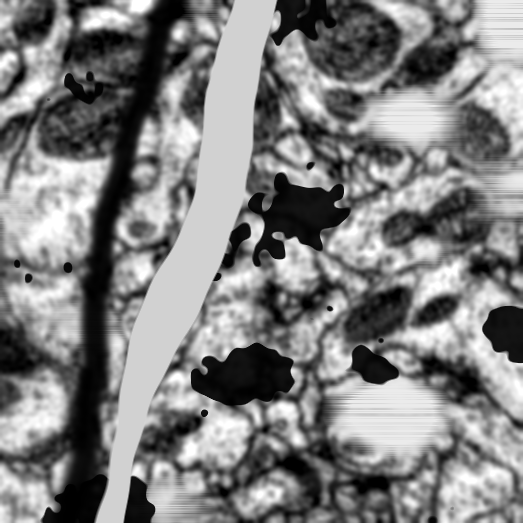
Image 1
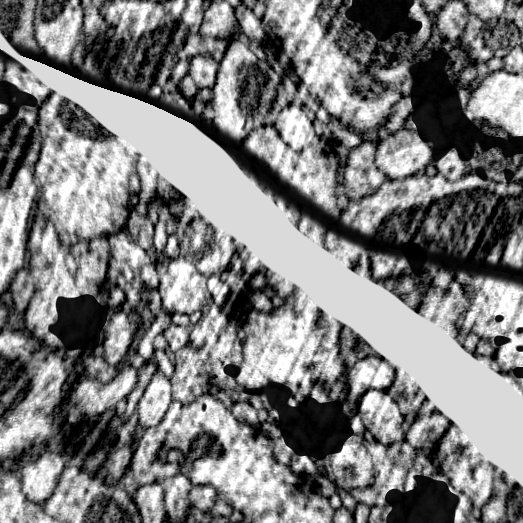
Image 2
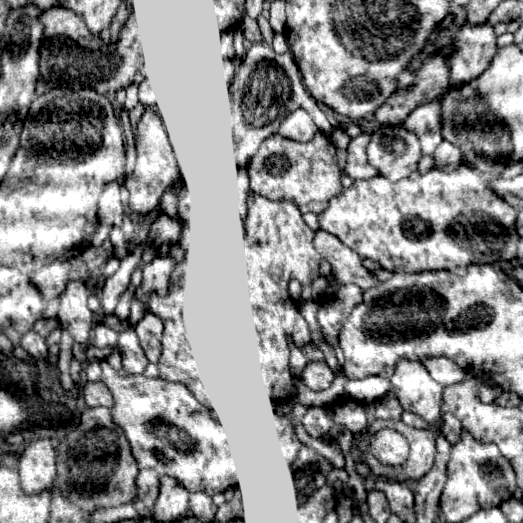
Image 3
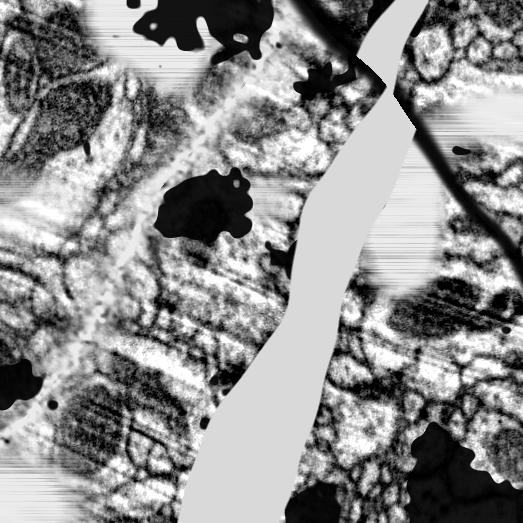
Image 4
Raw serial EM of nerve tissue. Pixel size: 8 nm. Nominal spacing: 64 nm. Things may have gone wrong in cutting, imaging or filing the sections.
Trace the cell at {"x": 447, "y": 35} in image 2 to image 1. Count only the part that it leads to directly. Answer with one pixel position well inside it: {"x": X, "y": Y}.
{"x": 456, "y": 6}

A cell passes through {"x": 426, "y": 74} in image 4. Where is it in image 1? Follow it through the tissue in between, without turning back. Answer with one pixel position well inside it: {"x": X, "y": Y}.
{"x": 471, "y": 64}

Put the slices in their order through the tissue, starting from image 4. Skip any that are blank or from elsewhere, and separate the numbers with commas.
4, 3, 1, 2

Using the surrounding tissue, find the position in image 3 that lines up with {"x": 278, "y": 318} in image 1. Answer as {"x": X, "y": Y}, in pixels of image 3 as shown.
{"x": 294, "y": 310}

